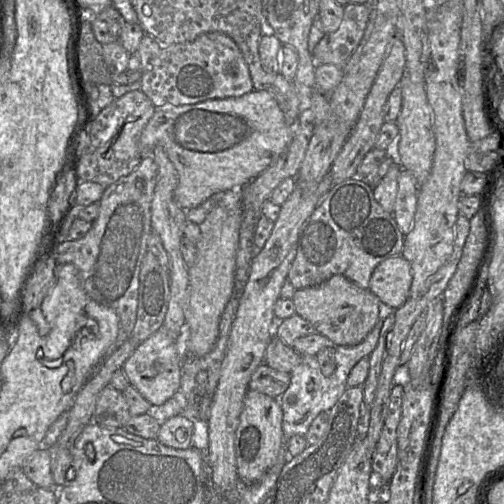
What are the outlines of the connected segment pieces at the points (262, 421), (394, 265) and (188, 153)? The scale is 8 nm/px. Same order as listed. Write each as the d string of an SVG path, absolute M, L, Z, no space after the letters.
M248 390L235 434L238 478L246 484L259 481L275 464L283 446L283 412L280 404L263 393Z
M395 255L375 267L368 289L384 305L396 310L408 300L411 282L410 263L402 255Z
M252 90L239 97L156 108L141 133L139 150L141 159L153 158L156 146L165 150L178 173L175 201L187 211L219 192L248 184L284 153L292 138L293 128L274 96Z

